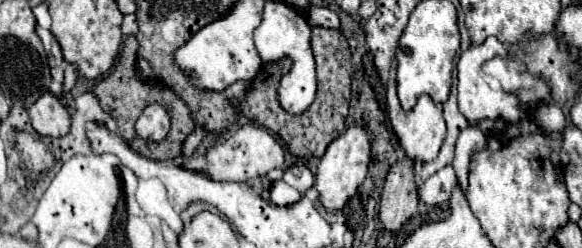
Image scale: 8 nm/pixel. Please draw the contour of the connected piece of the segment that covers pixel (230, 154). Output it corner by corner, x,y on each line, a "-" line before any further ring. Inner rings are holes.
245,125
237,129
227,141
217,143
205,151
205,167
199,171
211,181
247,181
261,175
269,175
275,169
281,169
285,161
285,147
275,139
273,133
259,125

